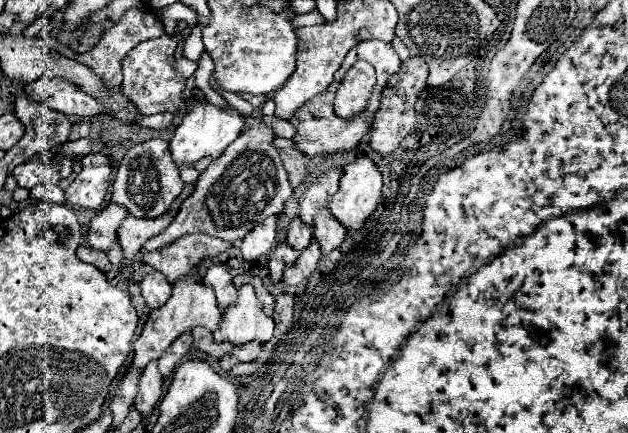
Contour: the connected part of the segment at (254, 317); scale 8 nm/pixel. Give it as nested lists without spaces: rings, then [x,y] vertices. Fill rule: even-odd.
[[[250,283],[238,289],[238,299],[224,311],[224,317],[214,331],[216,341],[230,341],[232,345],[258,339],[266,343],[272,339],[274,319],[262,311],[262,303]]]

